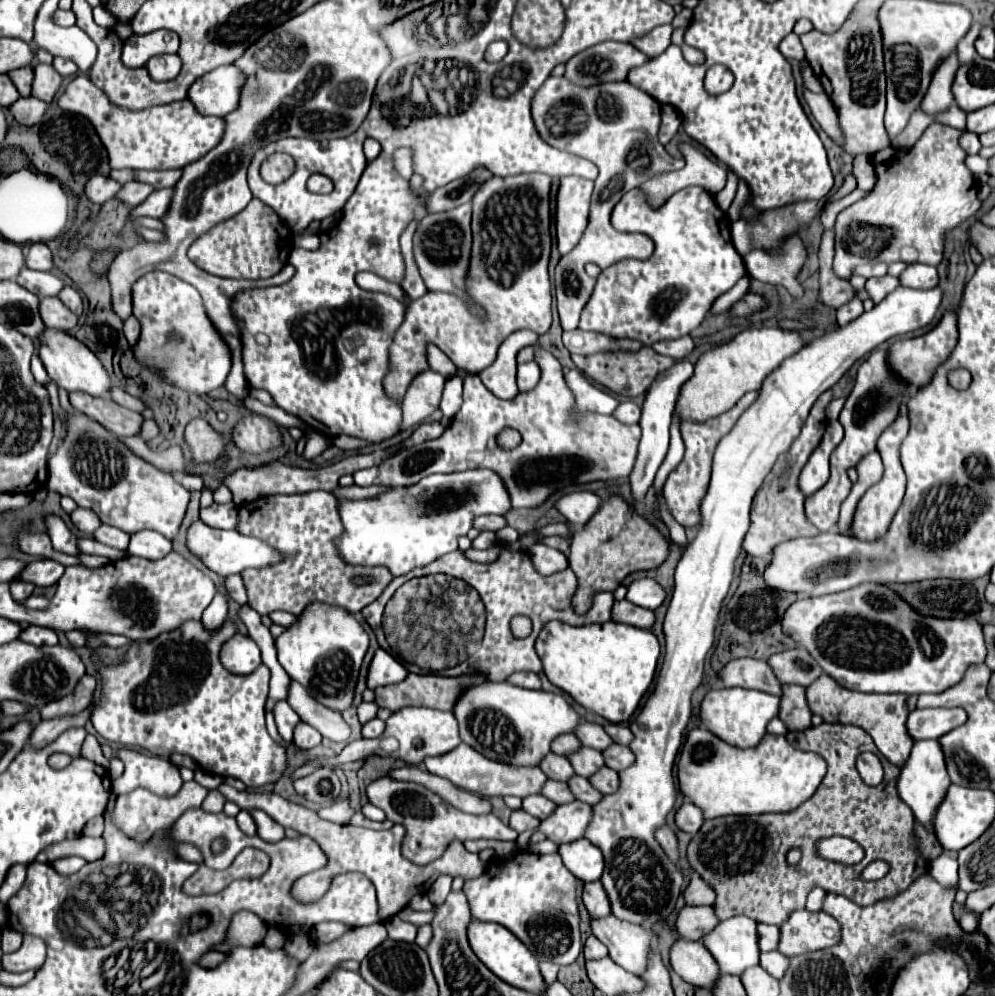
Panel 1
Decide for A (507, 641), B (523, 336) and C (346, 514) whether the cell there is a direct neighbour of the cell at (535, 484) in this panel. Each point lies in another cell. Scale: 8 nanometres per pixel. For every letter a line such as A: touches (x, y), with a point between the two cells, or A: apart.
A: apart
B: touches (492, 392)
C: touches (461, 471)

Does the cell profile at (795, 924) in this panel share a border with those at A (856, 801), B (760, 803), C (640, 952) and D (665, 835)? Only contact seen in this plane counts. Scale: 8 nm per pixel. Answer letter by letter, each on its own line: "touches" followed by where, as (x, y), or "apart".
A: touches (791, 914)
B: apart
C: apart
D: apart

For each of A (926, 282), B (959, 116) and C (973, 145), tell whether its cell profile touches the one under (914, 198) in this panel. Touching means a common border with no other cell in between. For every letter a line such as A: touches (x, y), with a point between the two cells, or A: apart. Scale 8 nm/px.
A: touches (926, 264)
B: touches (953, 126)
C: touches (960, 143)

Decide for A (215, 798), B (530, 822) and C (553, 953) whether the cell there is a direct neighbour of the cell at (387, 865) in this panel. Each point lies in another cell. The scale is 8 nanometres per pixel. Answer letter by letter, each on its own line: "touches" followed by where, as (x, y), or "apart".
A: touches (222, 794)
B: apart
C: touches (476, 877)

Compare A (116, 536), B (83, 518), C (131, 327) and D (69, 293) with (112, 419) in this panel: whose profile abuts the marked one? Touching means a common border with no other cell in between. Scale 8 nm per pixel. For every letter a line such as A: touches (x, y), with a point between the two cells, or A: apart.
A: apart
B: apart
C: apart
D: apart

